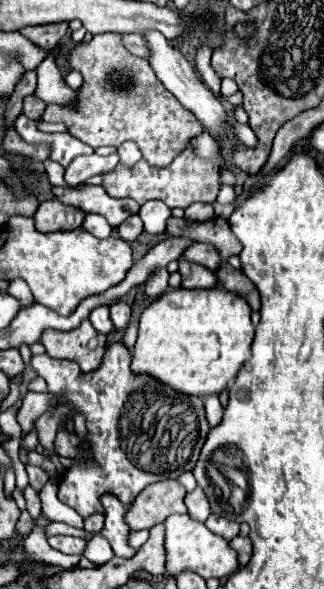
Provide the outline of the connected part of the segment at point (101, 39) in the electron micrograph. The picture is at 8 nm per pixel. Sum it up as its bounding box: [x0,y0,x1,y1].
[42,34,204,168]

